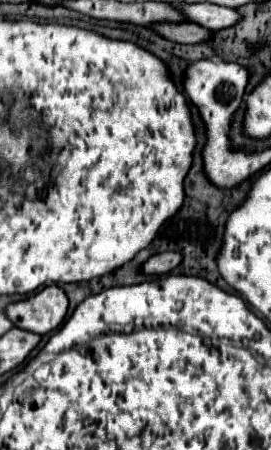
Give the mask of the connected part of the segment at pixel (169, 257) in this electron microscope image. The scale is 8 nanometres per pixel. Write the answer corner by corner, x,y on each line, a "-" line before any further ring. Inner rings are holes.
158,253
158,255
152,255
140,269
144,275
162,275
162,273
168,273
170,269
174,269
178,263
180,263
180,255
178,253

